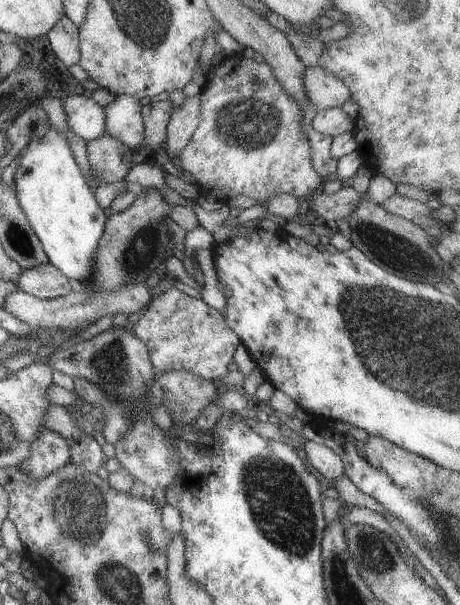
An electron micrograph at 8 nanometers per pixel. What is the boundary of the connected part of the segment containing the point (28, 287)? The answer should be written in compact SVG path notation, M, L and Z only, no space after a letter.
M53 265L31 267L21 271L17 279L17 289L38 299L49 300L72 291L74 282L63 276Z

